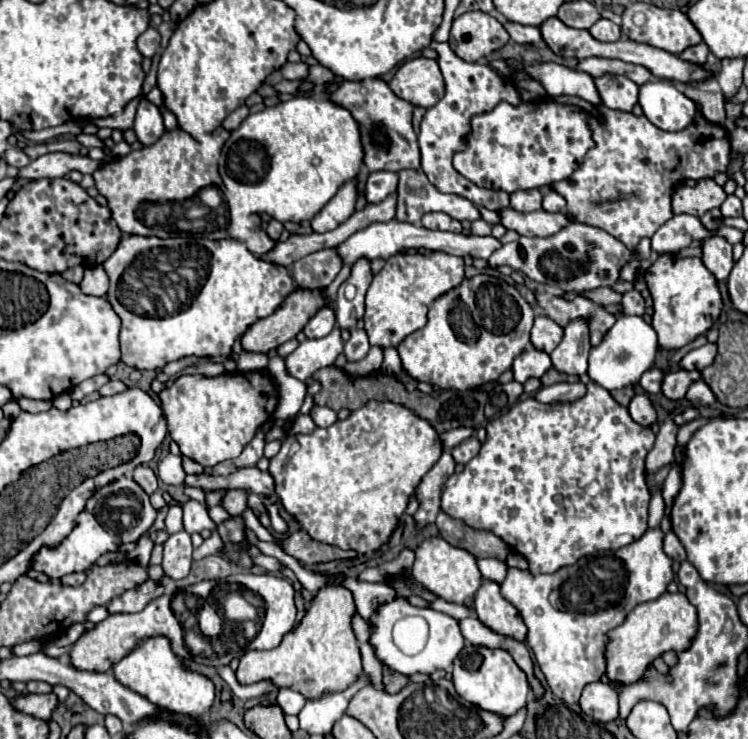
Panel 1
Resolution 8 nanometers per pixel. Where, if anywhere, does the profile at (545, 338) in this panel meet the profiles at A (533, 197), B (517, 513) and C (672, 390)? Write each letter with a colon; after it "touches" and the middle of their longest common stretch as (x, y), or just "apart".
A: apart
B: apart
C: apart

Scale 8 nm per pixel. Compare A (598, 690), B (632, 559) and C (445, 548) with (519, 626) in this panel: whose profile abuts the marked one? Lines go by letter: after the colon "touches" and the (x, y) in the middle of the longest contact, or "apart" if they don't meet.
A: apart
B: touches (516, 609)
C: touches (476, 592)

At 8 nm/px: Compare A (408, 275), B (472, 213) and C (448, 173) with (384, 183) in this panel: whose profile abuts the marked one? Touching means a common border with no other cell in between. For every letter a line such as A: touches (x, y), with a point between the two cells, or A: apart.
A: apart
B: touches (397, 182)
C: apart

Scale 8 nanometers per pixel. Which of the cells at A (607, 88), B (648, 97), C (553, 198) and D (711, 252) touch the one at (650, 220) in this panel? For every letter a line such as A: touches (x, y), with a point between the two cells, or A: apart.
A: touches (616, 109)
B: touches (669, 130)
C: touches (560, 195)
D: apart

